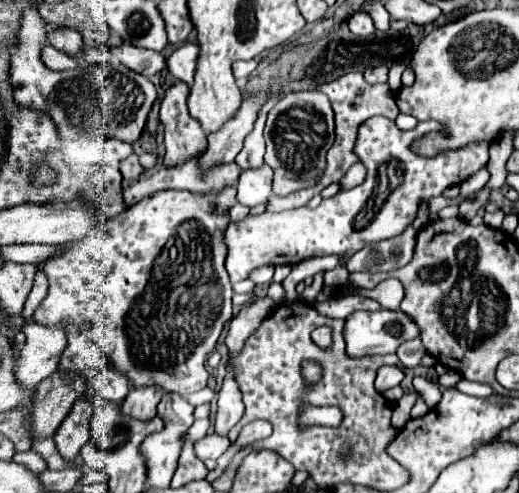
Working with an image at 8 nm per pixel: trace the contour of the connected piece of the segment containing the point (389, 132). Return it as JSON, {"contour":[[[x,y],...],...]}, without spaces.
{"contour":[[[385,117],[367,119],[361,125],[361,131],[357,137],[357,155],[359,155],[361,163],[367,167],[365,183],[361,183],[355,189],[341,191],[339,195],[335,195],[331,199],[323,199],[317,209],[299,207],[299,209],[291,209],[291,211],[281,211],[281,213],[269,213],[269,211],[265,211],[261,215],[249,213],[241,221],[231,221],[225,231],[225,243],[229,247],[229,259],[225,265],[227,265],[227,273],[229,273],[231,281],[233,283],[243,281],[251,275],[251,271],[255,271],[263,265],[297,265],[305,259],[325,257],[325,255],[333,255],[333,253],[343,253],[345,261],[347,261],[349,255],[357,253],[367,243],[375,243],[375,241],[399,235],[415,219],[419,199],[437,197],[447,187],[459,185],[461,181],[465,181],[475,171],[479,171],[481,167],[487,165],[487,159],[489,159],[489,153],[487,153],[489,145],[487,143],[473,143],[463,149],[441,151],[433,159],[419,157],[409,151],[409,145],[415,139],[419,139],[421,135],[425,135],[429,131],[441,131],[441,129],[443,129],[443,125],[437,125],[437,123],[419,123],[413,131],[399,131],[397,125]]]}

